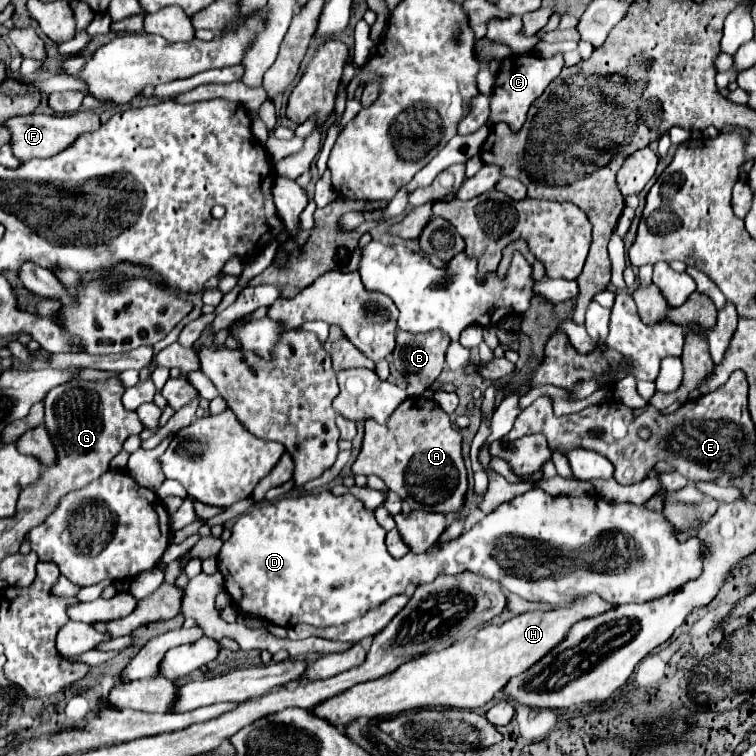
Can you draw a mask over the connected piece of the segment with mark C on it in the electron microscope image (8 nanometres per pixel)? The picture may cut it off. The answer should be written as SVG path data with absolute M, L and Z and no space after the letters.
M526 52L526 54L512 54L508 58L502 60L500 70L496 74L496 84L494 90L490 94L490 116L488 116L488 124L494 126L498 122L506 122L510 126L510 130L518 132L522 128L522 122L526 120L526 112L530 108L530 104L546 90L546 86L558 78L560 70L564 68L564 54L556 52L550 58L542 58L536 56L534 52Z

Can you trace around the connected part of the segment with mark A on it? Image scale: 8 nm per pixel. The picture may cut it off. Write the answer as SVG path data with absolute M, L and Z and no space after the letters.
M416 398L396 408L386 424L376 424L374 418L364 422L366 434L362 450L352 464L352 474L374 474L384 480L386 488L398 494L412 510L434 510L450 514L462 508L468 490L466 468L460 452L460 430L450 422L450 416L434 402L416 404Z

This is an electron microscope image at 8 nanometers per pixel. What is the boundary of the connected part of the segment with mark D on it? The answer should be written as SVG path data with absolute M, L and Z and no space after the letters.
M324 490L318 494L286 496L266 506L254 506L236 520L232 536L218 552L218 572L224 578L224 590L230 594L230 600L240 614L282 628L296 624L340 626L378 608L388 598L406 592L408 586L416 588L424 582L432 582L440 574L456 576L474 572L536 604L564 606L570 604L572 598L594 592L602 594L606 602L620 606L626 602L662 598L702 572L696 536L690 538L690 542L678 544L674 542L674 526L666 522L660 512L626 502L604 502L594 494L550 496L542 490L526 492L500 504L458 538L438 542L436 548L422 554L410 552L400 560L388 554L384 538L386 530L376 522L374 512L352 494L334 496L330 490Z

